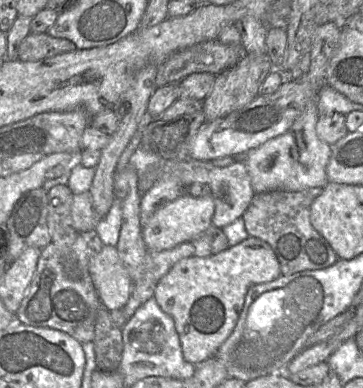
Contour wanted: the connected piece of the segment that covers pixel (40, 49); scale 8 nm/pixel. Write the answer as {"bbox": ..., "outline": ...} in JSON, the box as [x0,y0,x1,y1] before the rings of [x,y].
{"bbox":[17,32,77,61],"outline":[[[31,32],[20,42],[17,49],[17,59],[39,61],[75,49],[77,49],[75,44],[68,39],[56,38],[47,32]]]}

